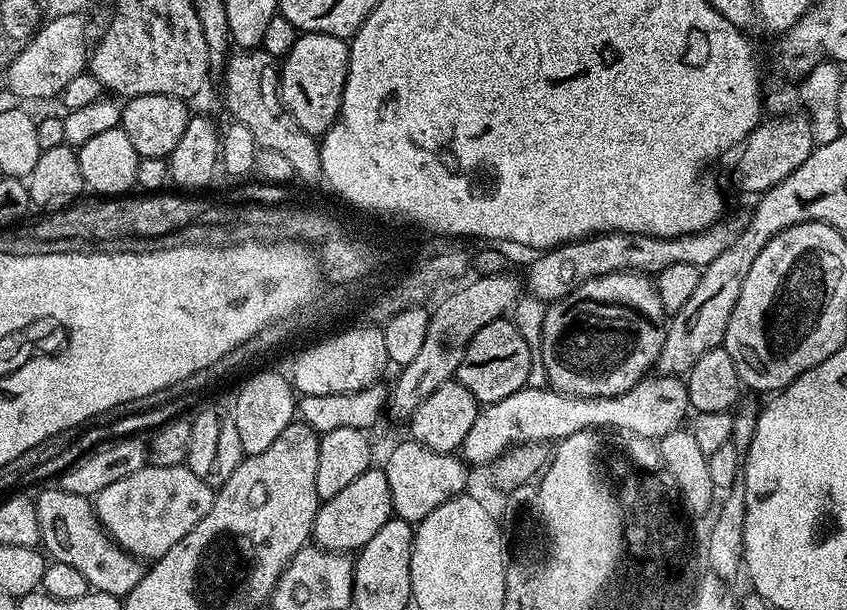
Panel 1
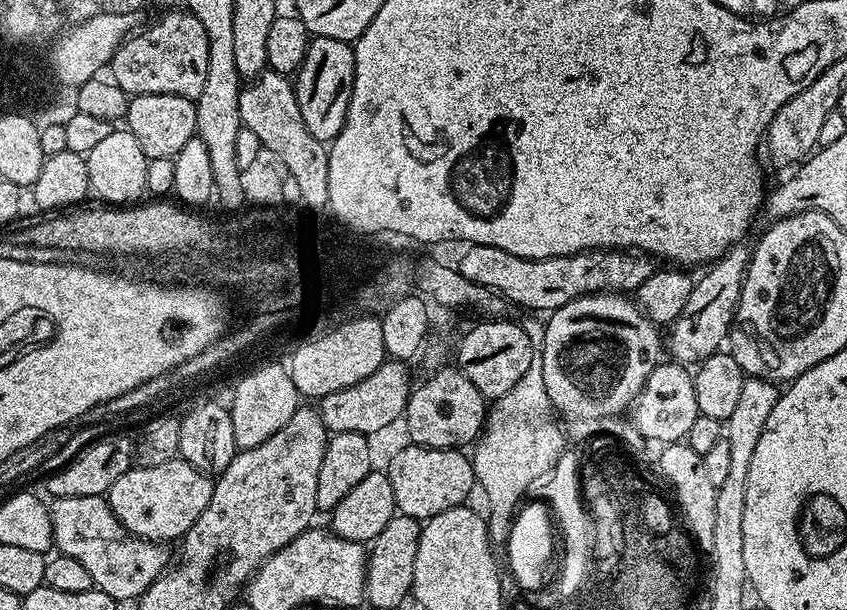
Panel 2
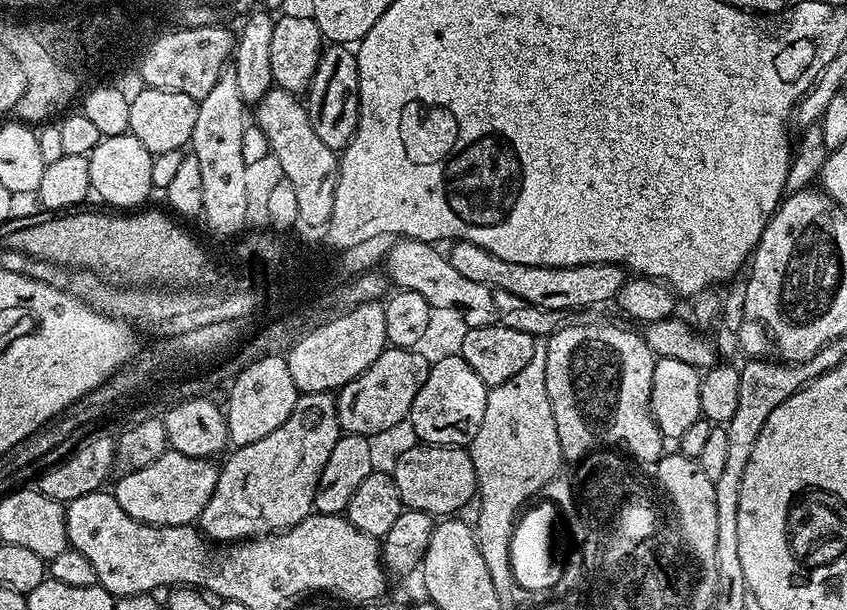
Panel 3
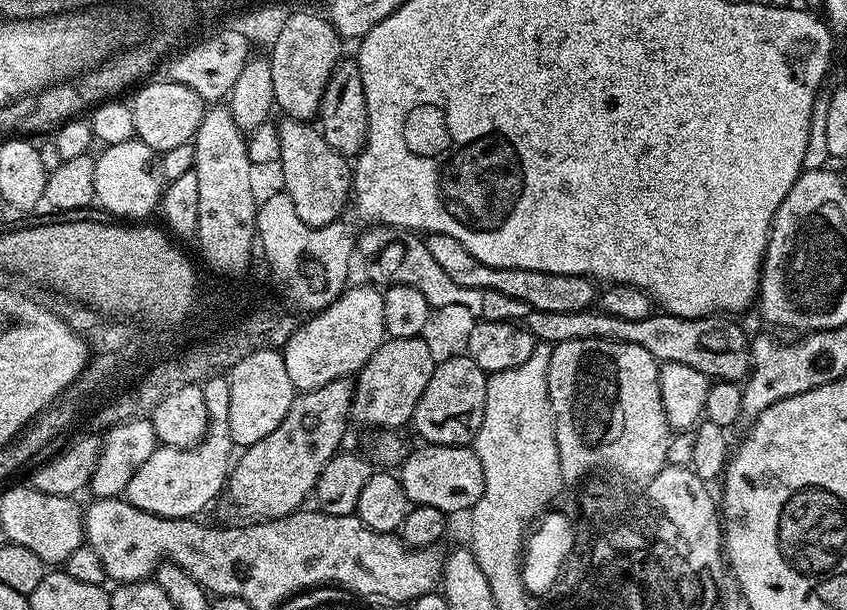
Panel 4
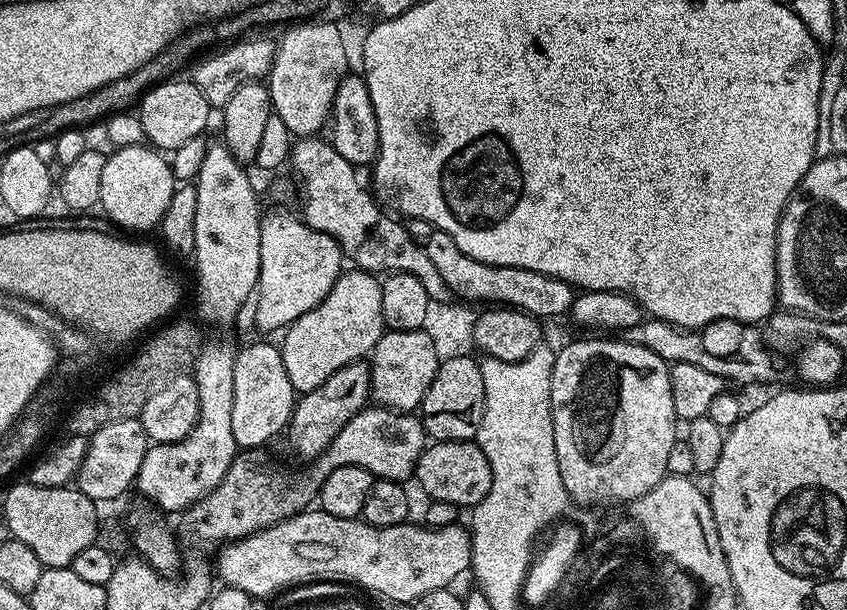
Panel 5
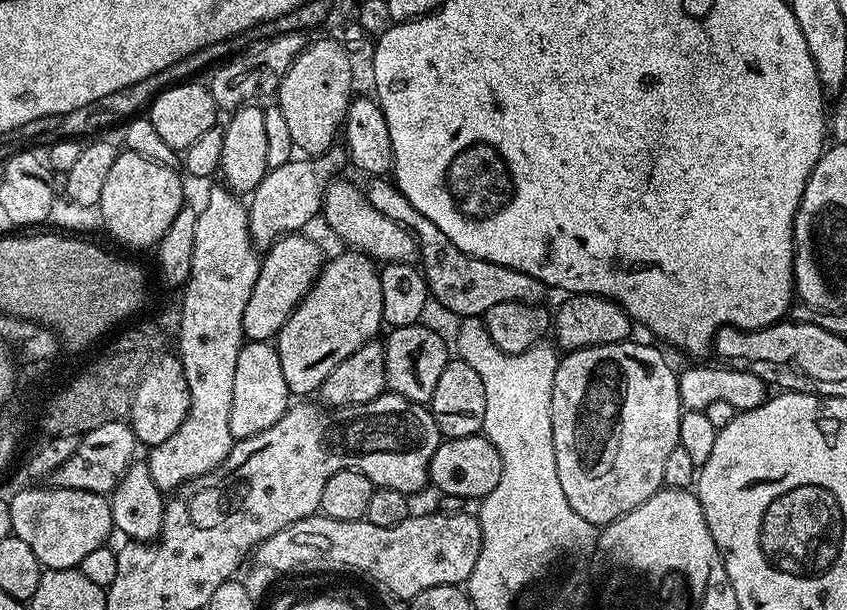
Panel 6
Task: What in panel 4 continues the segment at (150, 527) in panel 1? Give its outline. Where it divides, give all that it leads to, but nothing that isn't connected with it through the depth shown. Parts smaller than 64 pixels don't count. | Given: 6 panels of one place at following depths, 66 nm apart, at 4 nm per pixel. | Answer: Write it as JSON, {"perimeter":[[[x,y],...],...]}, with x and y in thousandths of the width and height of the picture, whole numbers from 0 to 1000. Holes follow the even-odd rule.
{"perimeter":[[[269,616],[248,618],[238,630],[246,674],[246,708],[228,734],[185,731],[182,744],[158,770],[149,818],[163,836],[202,852],[235,848],[236,838],[266,805],[276,759],[276,730],[272,715],[272,633]]]}

